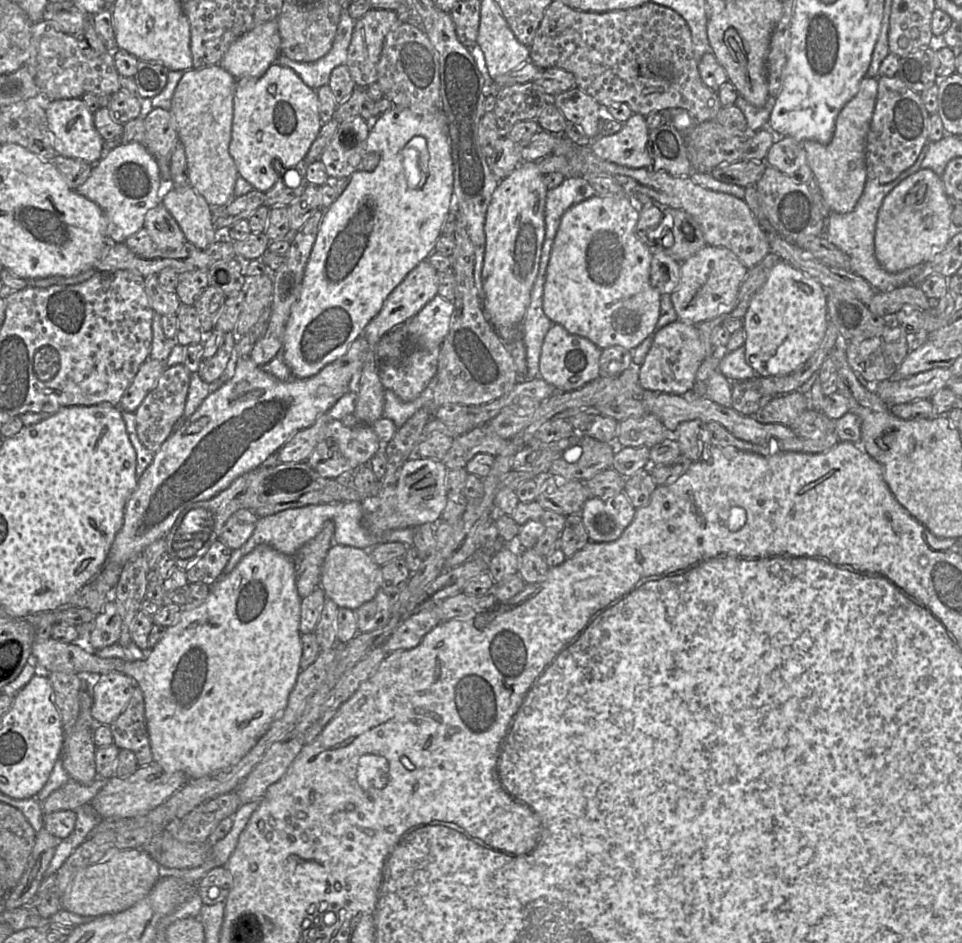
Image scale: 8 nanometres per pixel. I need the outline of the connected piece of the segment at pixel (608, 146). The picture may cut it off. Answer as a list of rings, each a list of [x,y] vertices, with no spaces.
[[[633,113],[619,132],[591,141],[589,148],[601,160],[628,168],[647,168],[651,146],[645,117]]]

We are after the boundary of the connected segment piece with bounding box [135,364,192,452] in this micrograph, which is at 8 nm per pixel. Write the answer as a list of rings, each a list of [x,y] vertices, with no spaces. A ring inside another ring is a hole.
[[[184,364],[166,367],[154,388],[137,408],[135,416],[138,437],[143,445],[152,452],[157,452],[172,434],[173,425],[184,412],[191,374]]]

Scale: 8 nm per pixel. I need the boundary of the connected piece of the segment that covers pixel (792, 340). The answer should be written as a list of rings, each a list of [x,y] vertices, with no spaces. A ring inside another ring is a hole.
[[[780,259],[772,267],[765,283],[752,296],[743,320],[745,360],[757,375],[768,377],[792,373],[812,356],[826,333],[826,289],[816,279]]]

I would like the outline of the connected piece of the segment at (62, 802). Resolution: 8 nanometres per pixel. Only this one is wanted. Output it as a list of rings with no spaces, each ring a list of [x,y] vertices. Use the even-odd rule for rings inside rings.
[[[100,777],[90,785],[70,780],[41,802],[43,812],[49,814],[60,810],[76,811],[79,807],[90,803],[105,783],[106,780]]]

